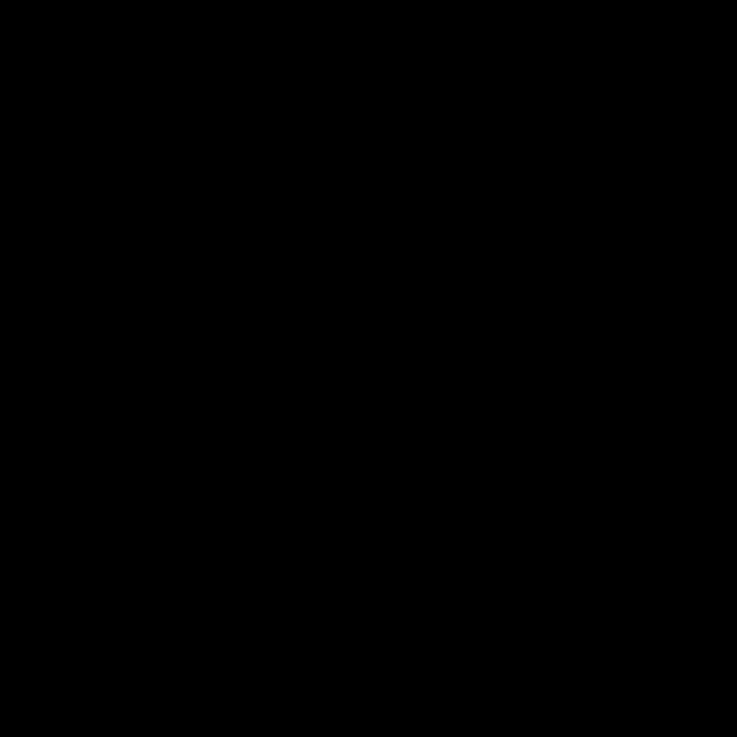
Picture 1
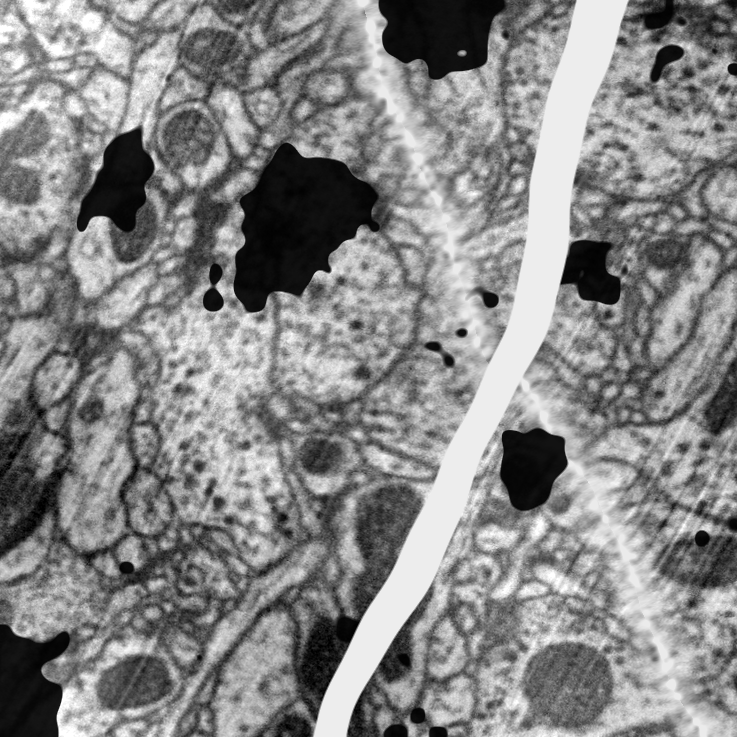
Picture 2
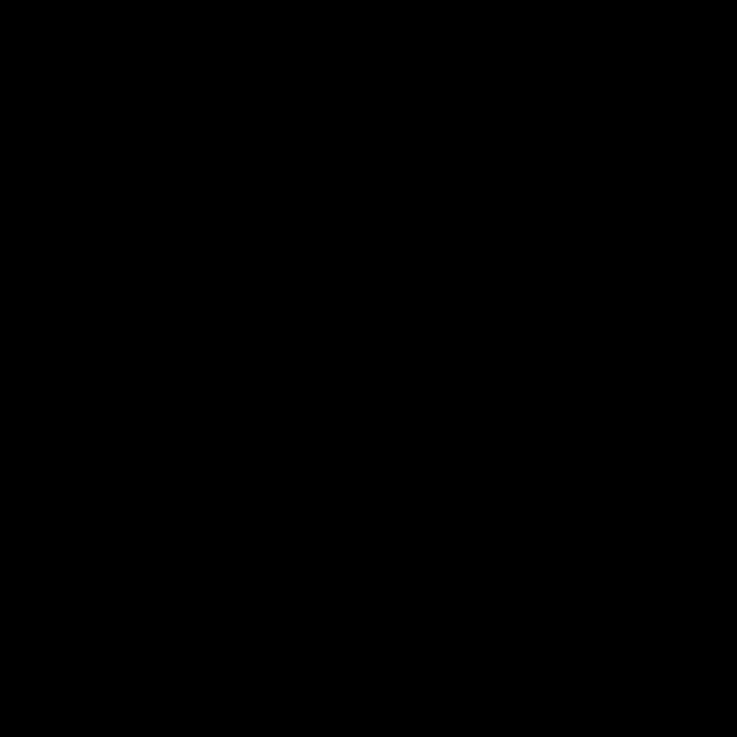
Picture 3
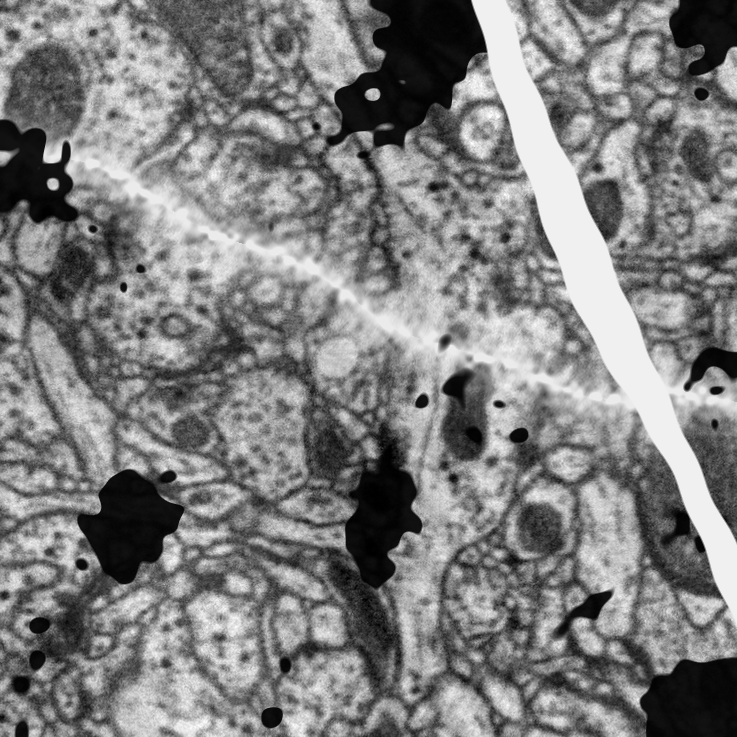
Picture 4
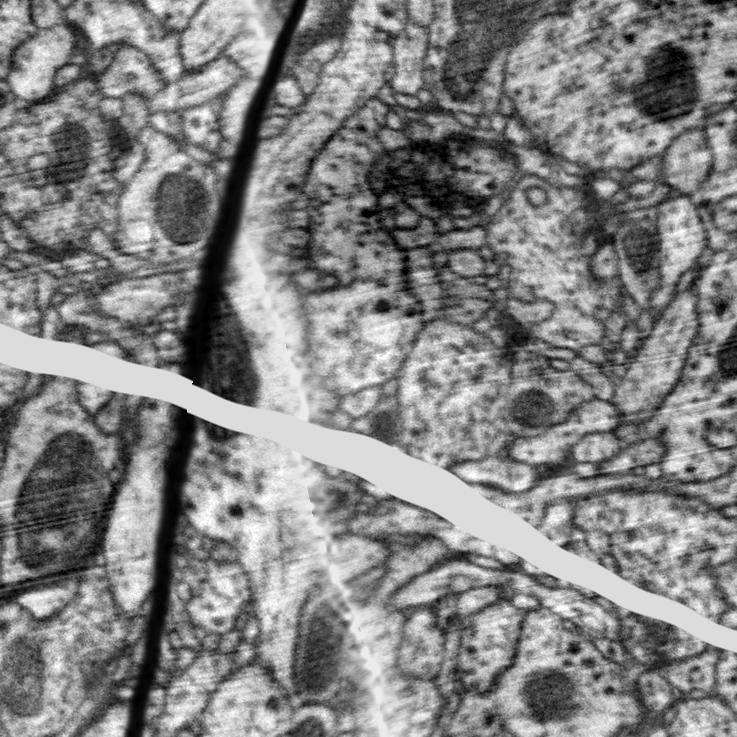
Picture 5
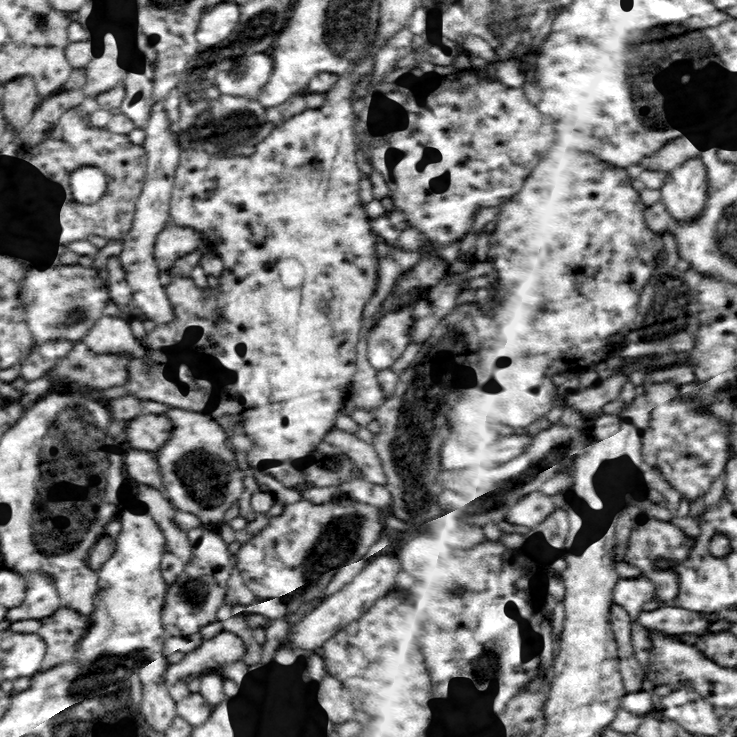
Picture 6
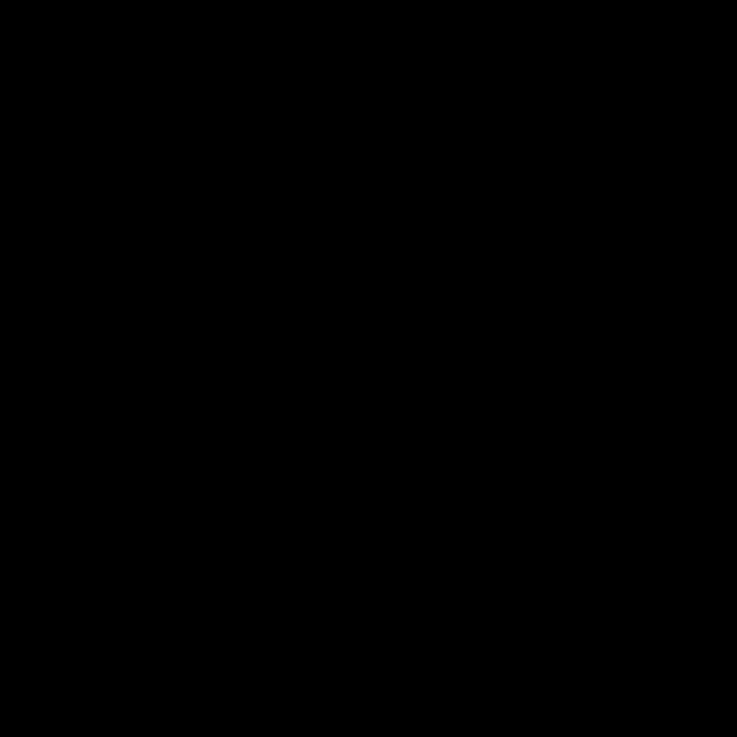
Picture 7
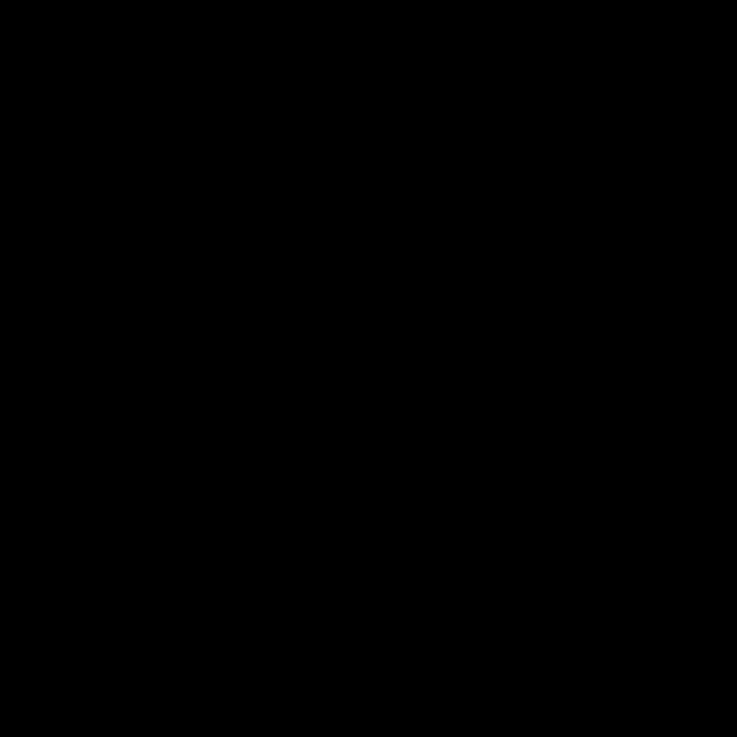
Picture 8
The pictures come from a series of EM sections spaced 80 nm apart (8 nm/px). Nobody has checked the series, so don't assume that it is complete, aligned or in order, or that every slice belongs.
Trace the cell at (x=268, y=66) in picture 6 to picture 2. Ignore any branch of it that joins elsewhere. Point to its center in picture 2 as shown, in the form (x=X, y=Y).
(x=188, y=139)

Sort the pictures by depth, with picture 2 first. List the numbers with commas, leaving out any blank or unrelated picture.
2, 5, 4, 6

